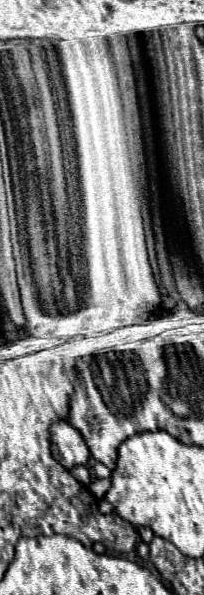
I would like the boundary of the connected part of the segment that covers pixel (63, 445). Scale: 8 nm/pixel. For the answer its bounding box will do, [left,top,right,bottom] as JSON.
[51,420,89,470]

